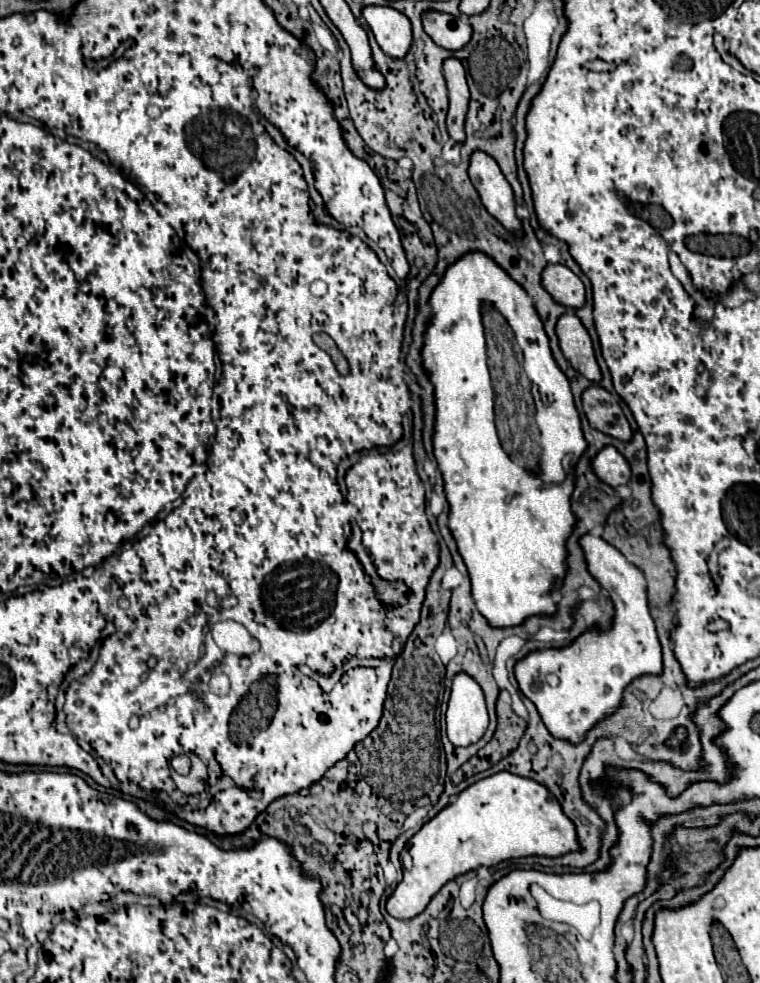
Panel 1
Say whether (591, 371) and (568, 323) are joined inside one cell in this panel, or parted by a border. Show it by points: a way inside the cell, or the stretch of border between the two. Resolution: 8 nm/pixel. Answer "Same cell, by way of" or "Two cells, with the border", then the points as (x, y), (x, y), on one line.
Same cell, by way of (576, 347)

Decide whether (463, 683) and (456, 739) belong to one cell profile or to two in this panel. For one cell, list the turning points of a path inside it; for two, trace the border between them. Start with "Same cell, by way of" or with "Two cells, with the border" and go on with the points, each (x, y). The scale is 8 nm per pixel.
Same cell, by way of (460, 711)

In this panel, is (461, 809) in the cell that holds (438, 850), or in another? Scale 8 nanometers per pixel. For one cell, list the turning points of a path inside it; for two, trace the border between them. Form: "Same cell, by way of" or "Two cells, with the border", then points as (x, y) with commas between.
Same cell, by way of (455, 830)

